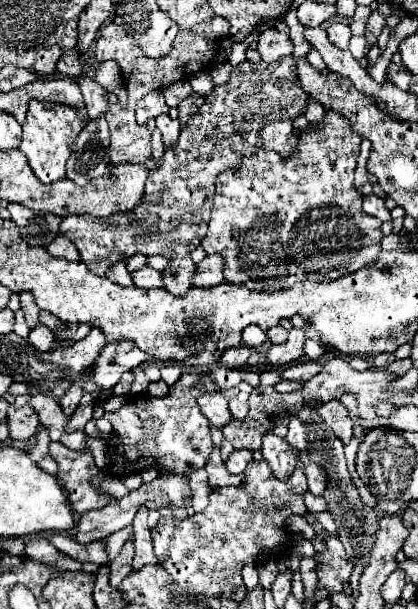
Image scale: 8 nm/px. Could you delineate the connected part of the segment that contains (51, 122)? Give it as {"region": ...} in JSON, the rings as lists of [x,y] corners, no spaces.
{"region":[[[30,101],[20,151],[28,157],[28,163],[36,177],[42,183],[54,183],[58,179],[64,179],[66,175],[66,161],[72,155],[72,147],[76,143],[76,137],[84,129],[84,119],[76,107],[64,105],[64,103],[44,103],[44,101]]]}

